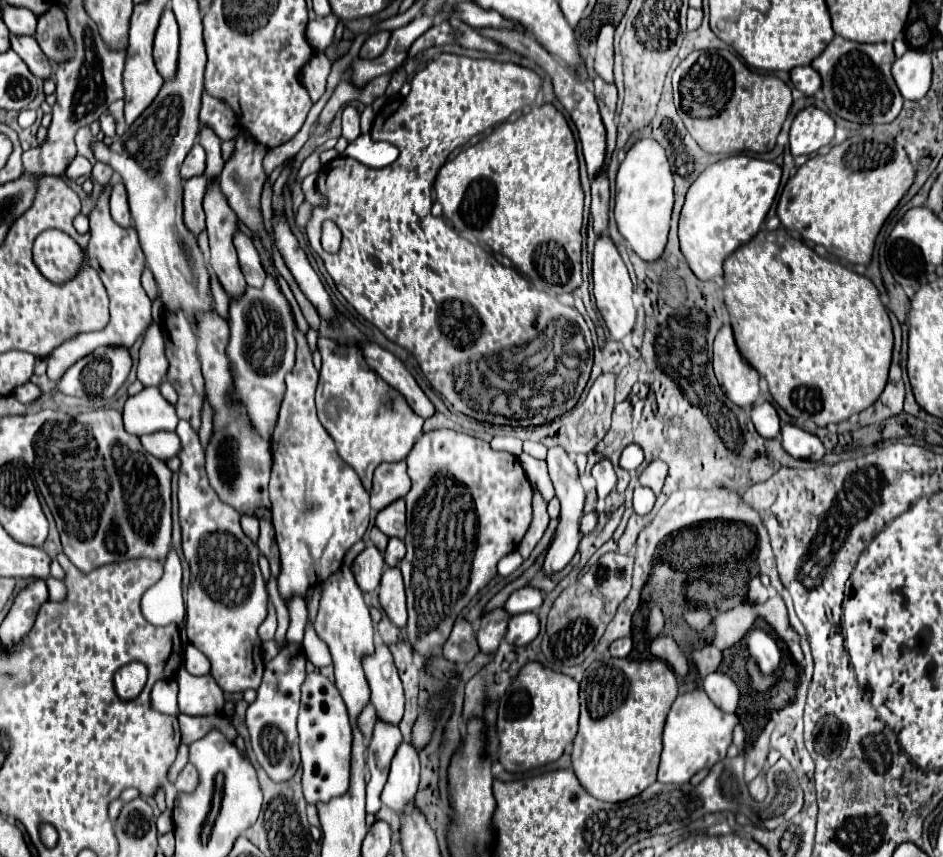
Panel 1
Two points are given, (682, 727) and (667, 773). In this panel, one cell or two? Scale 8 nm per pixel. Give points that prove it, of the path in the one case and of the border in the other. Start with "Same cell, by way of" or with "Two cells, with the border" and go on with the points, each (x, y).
Same cell, by way of (686, 754)

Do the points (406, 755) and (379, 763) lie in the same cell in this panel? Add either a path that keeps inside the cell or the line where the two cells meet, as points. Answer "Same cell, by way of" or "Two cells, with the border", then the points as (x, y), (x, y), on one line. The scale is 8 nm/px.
Two cells, with the border (383, 806), (380, 795), (387, 783), (396, 747), (405, 738)

